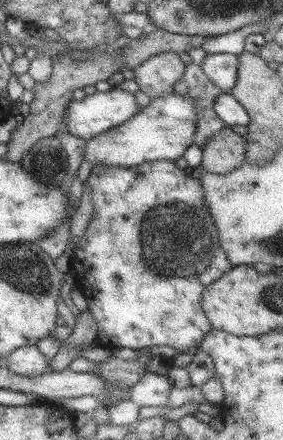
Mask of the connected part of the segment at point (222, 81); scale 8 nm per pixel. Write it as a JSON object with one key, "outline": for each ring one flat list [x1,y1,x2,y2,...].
{"outline":[[207,54,200,63,202,72,210,82,214,82,222,93,229,93,234,86,238,70,238,55,234,54]]}

